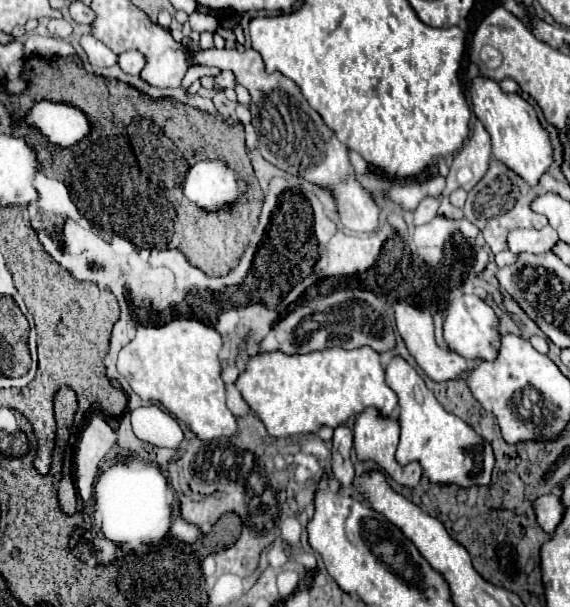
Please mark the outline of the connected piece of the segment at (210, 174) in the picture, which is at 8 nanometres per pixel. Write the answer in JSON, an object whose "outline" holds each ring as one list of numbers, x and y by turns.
{"outline":[[199,162,191,166,183,184,185,196,207,210,231,204,241,190,245,190,245,184,237,180,237,174,225,162]]}

